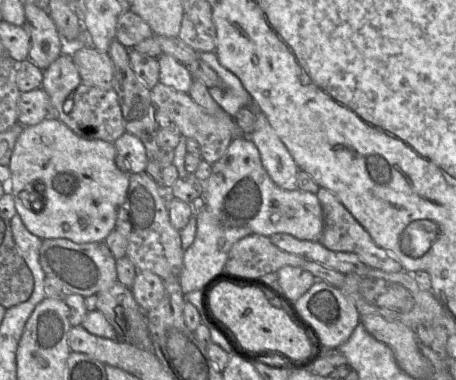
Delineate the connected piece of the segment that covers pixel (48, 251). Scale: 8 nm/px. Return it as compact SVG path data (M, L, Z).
M64 238L44 239L39 251L40 265L48 278L56 279L66 294L97 295L117 281L116 260L104 241L77 244Z

